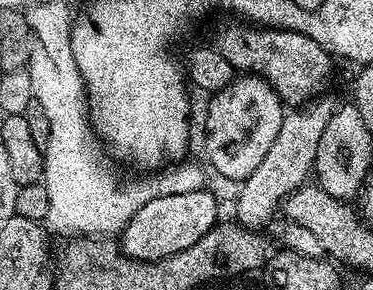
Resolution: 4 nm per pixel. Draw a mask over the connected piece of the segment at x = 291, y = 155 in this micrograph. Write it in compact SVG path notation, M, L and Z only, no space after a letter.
M322 96L300 108L293 108L288 111L279 128L279 136L275 136L275 144L271 144L267 156L263 156L263 161L251 176L247 176L241 183L241 191L237 194L237 216L236 221L249 230L260 231L261 226L265 226L273 218L273 213L278 213L279 207L284 203L289 195L296 192L300 186L306 185L308 176L313 170L313 161L319 148L319 139L323 136L323 128L327 128L327 120L331 120L335 102L329 96Z

